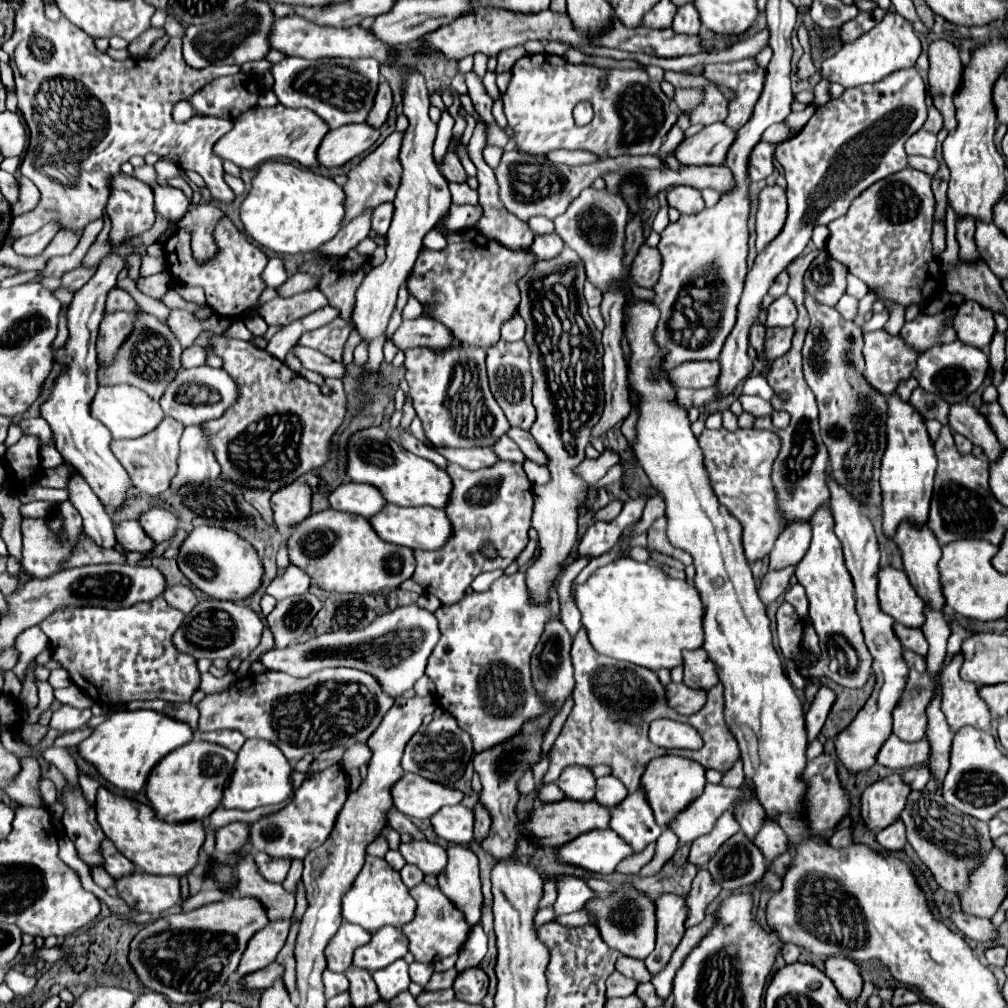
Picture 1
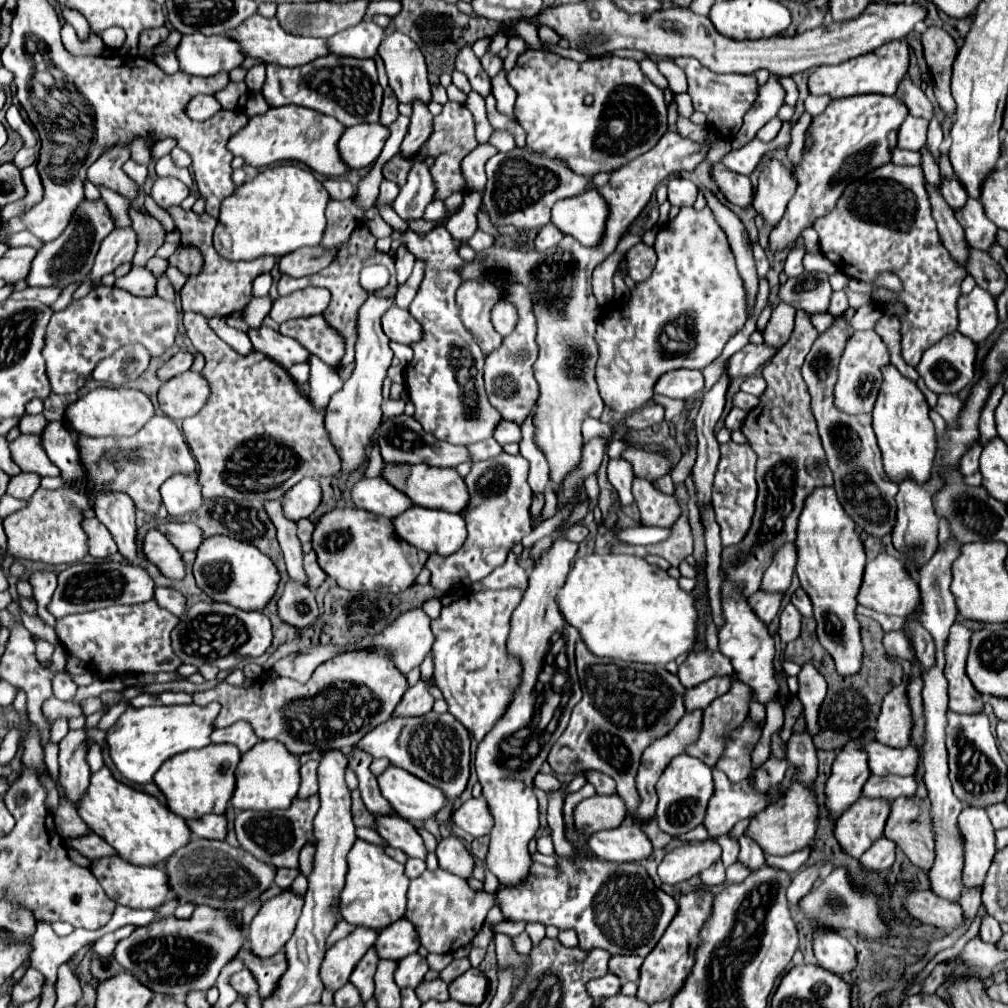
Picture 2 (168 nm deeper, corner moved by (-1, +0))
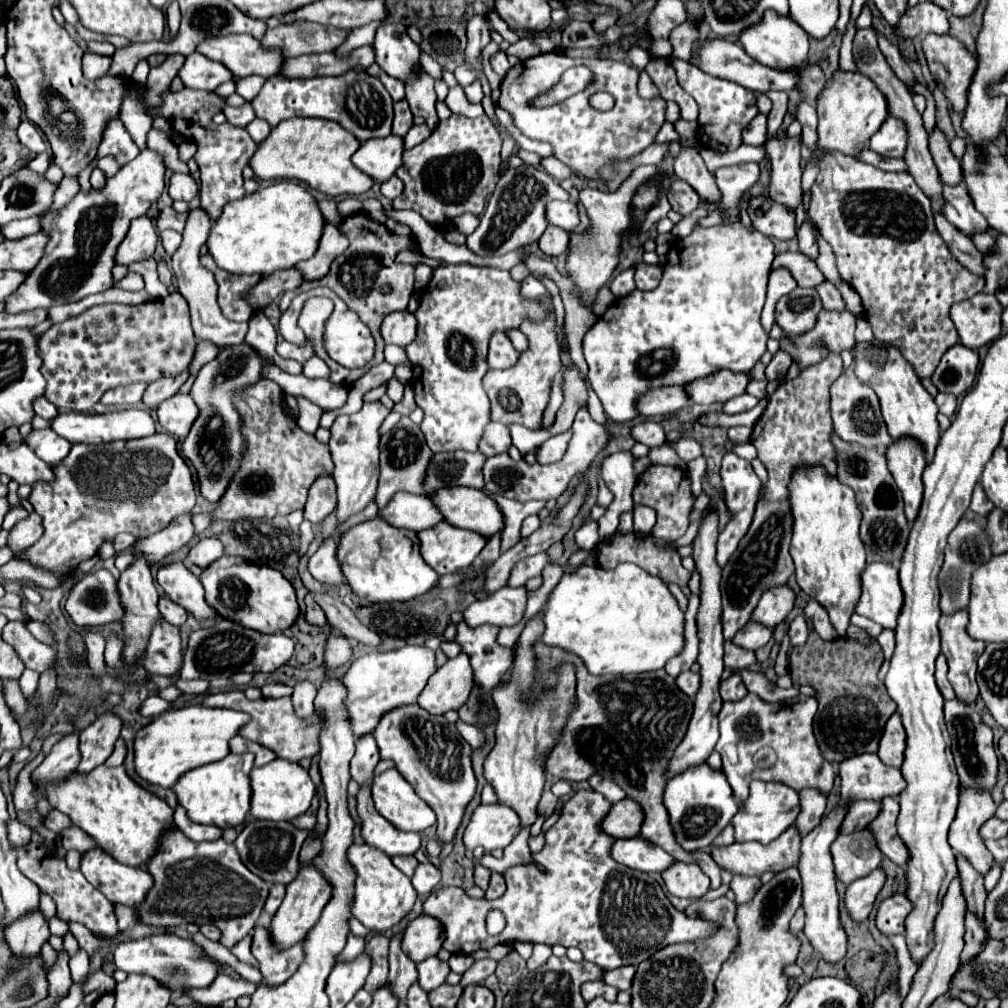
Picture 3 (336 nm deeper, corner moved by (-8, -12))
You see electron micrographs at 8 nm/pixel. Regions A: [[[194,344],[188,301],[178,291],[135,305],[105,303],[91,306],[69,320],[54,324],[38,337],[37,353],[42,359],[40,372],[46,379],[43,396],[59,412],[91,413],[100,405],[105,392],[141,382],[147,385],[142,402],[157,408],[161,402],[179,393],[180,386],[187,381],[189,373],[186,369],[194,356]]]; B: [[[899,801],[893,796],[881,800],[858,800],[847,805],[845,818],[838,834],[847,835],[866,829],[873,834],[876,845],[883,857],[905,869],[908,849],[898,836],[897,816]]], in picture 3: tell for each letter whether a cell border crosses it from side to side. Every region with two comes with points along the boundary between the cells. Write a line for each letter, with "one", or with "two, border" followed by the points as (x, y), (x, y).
A: two, border (186, 370), (175, 375), (159, 377), (147, 385)
B: two, border (881, 800), (879, 812), (866, 828)

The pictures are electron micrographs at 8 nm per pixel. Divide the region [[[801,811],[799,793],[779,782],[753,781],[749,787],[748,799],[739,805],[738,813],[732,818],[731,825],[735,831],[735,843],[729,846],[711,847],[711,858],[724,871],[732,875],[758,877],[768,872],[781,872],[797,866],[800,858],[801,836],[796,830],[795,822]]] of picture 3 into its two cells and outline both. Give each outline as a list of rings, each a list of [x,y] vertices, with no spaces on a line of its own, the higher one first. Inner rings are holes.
[[[753,781],[749,787],[748,799],[739,805],[738,813],[732,818],[735,842],[757,841],[769,844],[782,835],[787,828],[795,826],[801,811],[799,793],[779,782]]]
[[[795,826],[787,828],[782,835],[776,840],[772,840],[769,844],[757,843],[757,841],[735,842],[729,846],[711,847],[711,858],[720,865],[724,871],[730,872],[732,875],[740,875],[746,877],[758,877],[768,872],[781,872],[792,866],[797,866],[800,858],[801,836]]]

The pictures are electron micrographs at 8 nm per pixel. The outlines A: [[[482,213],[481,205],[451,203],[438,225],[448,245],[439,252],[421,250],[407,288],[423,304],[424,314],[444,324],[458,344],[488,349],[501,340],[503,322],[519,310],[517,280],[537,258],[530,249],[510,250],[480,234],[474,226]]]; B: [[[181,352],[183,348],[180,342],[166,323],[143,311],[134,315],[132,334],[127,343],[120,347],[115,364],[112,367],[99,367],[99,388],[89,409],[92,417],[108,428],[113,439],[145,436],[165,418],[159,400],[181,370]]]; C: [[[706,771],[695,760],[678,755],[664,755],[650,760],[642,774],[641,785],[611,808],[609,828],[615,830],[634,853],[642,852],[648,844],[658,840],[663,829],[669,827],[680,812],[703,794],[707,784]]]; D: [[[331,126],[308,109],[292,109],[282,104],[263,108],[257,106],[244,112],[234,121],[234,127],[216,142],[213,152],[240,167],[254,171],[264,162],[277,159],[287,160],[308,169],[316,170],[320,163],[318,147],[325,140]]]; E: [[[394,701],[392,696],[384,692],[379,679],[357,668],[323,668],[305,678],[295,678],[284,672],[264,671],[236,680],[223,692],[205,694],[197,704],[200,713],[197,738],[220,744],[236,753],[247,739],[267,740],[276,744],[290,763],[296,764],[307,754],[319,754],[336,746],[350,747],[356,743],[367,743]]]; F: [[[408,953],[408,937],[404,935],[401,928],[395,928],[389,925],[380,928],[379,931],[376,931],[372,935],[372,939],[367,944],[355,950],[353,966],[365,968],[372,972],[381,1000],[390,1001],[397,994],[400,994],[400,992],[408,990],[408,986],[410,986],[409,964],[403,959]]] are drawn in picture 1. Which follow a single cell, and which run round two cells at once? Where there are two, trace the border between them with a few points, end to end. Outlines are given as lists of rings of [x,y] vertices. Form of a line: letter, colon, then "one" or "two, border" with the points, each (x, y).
A: two, border (473, 228), (467, 227), (444, 233)
B: two, border (99, 385), (120, 382), (128, 383), (139, 387), (158, 401)
C: two, border (641, 784), (654, 819), (662, 829)
D: one
E: two, border (199, 733), (213, 729), (237, 729), (247, 738)
F: two, border (402, 959), (398, 958), (373, 973)

